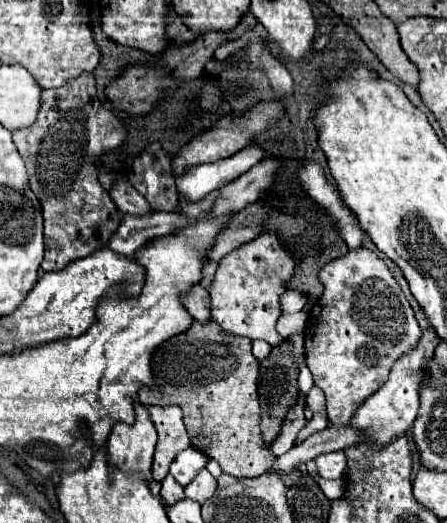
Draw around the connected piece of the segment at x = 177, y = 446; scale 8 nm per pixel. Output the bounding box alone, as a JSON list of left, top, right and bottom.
[148,406,190,482]

